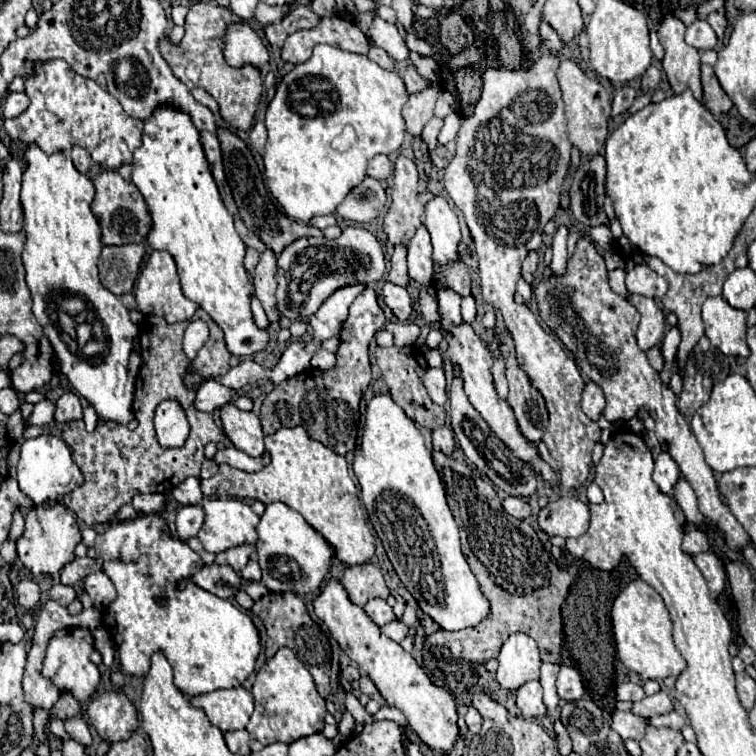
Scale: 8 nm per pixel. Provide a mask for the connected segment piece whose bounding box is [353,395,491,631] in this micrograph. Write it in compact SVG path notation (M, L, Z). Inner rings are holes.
M375 395L367 403L367 423L363 431L361 449L355 453L353 471L361 485L361 501L367 507L369 521L373 523L401 583L417 599L421 611L429 615L445 631L461 631L467 627L477 627L483 619L487 619L491 603L487 603L487 597L483 595L479 581L475 579L461 551L459 529L447 505L445 489L437 469L433 467L431 453L427 451L419 429L391 399L391 395ZM427 551L435 551L433 557L427 557Z

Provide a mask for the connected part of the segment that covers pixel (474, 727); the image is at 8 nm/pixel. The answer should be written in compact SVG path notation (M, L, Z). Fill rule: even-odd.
M469 707L467 715L465 715L465 723L467 723L471 733L479 733L479 729L481 729L481 715L479 715L479 711L475 707Z

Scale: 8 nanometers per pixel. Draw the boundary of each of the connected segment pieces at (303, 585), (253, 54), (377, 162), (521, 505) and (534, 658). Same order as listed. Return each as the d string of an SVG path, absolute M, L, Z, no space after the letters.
M273 501L265 507L255 531L259 537L255 547L263 571L261 583L269 591L293 591L297 595L307 595L321 587L333 563L333 549L297 511L289 509L281 501Z
M231 25L225 35L225 59L233 67L255 65L261 68L269 62L269 53L261 41L261 37L247 25Z
M375 155L375 157L369 161L367 175L373 177L373 179L383 181L383 179L387 179L387 177L391 175L391 169L393 169L393 165L391 165L391 161L389 161L387 155Z
M505 497L503 499L503 509L511 515L511 517L517 517L517 519L525 519L531 515L531 507L527 501L519 499L519 497Z
M523 633L511 635L499 657L499 669L497 669L497 681L507 691L517 691L523 687L523 683L529 683L531 679L539 679L539 651L537 643Z

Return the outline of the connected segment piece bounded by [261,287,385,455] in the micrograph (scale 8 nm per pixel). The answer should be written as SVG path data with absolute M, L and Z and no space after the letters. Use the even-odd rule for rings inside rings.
M367 287L349 307L349 317L341 327L341 345L337 349L337 365L329 371L307 369L293 379L273 387L261 405L261 425L265 435L273 435L279 427L305 427L311 439L323 443L337 455L355 449L359 433L359 403L371 383L369 343L385 325L385 315L377 305L375 291Z

